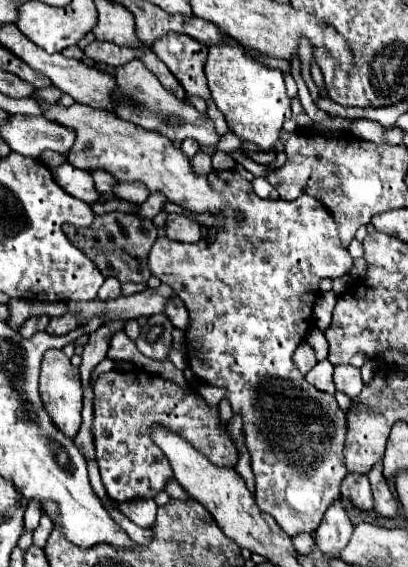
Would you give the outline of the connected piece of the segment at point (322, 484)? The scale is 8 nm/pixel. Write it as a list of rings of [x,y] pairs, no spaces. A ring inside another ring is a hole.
[[[211,171],[209,173],[209,181],[213,183],[213,187],[217,187],[225,199],[229,199],[231,207],[237,207],[237,211],[241,211],[241,223],[227,223],[223,229],[219,229],[217,239],[211,243],[205,241],[197,241],[197,243],[179,243],[179,241],[171,241],[169,237],[159,237],[149,253],[149,269],[155,277],[161,279],[161,283],[167,283],[173,287],[173,291],[177,291],[177,297],[187,305],[189,315],[191,315],[191,323],[189,323],[189,331],[187,335],[187,363],[189,369],[203,379],[207,385],[213,387],[223,387],[225,399],[229,399],[233,415],[241,415],[243,419],[243,433],[245,433],[245,445],[249,449],[249,455],[253,459],[253,473],[255,473],[255,501],[257,505],[273,515],[273,519],[279,523],[279,527],[287,533],[287,535],[297,535],[301,531],[313,533],[327,507],[341,495],[339,487],[347,475],[345,471],[345,463],[343,463],[343,443],[345,443],[345,433],[347,433],[347,421],[345,421],[345,411],[337,405],[335,397],[315,389],[311,383],[307,383],[307,379],[301,375],[301,371],[295,367],[293,363],[293,353],[297,349],[297,345],[307,337],[309,329],[313,327],[313,303],[315,303],[315,293],[319,293],[319,279],[327,277],[327,273],[331,273],[331,279],[335,277],[343,277],[349,275],[351,267],[353,267],[353,257],[349,255],[347,247],[341,243],[339,239],[339,227],[333,219],[333,215],[327,211],[327,207],[323,207],[321,201],[309,197],[309,195],[301,195],[299,199],[293,201],[283,201],[283,199],[275,199],[275,201],[265,201],[259,199],[251,187],[249,181],[245,181],[239,173],[233,171]]]

